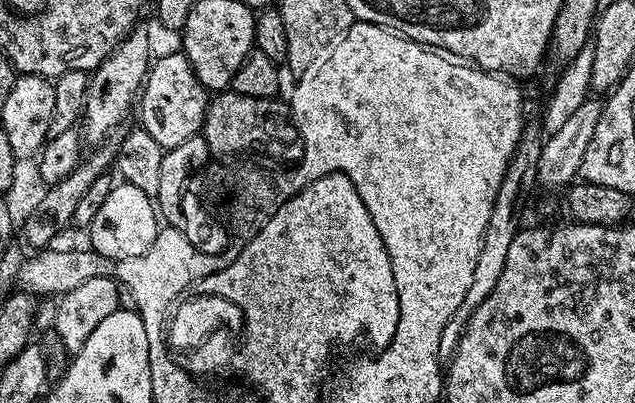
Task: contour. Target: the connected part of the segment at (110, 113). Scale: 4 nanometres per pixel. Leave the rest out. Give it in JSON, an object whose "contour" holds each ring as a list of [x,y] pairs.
{"contour":[[[139,24],[127,34],[126,38],[103,62],[98,65],[98,69],[90,74],[90,87],[86,89],[86,107],[82,110],[80,119],[80,133],[87,143],[102,144],[106,138],[126,116],[126,112],[131,111],[132,105],[139,97],[142,84],[146,80],[146,72],[150,68],[152,53],[150,54],[150,34],[144,28],[145,25]]]}

